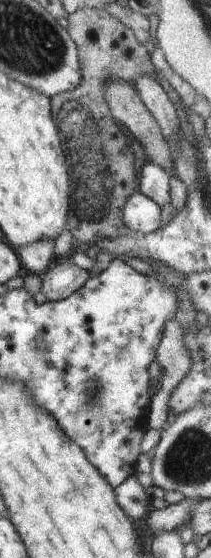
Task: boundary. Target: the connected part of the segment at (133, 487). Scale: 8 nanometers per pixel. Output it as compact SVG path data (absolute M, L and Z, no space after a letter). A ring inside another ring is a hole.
M132 474L115 490L117 503L132 522L144 519L151 509L151 495L136 476Z

